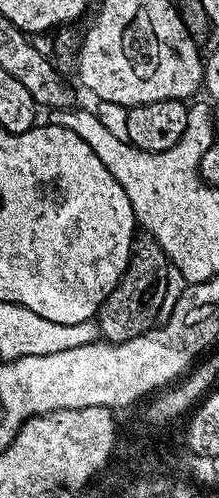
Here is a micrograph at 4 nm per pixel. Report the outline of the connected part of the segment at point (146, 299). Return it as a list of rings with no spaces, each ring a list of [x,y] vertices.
[[[141,234],[133,241],[133,251],[129,254],[129,261],[121,280],[107,294],[96,314],[99,332],[106,341],[118,344],[127,342],[131,338],[139,338],[144,332],[150,332],[157,327],[156,318],[166,297],[168,274],[171,269],[169,259],[155,242],[155,238],[148,234]]]

